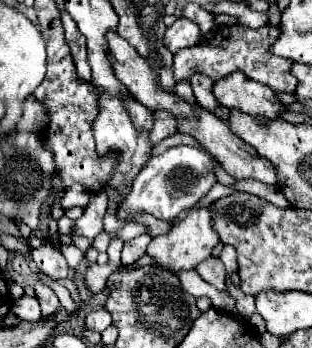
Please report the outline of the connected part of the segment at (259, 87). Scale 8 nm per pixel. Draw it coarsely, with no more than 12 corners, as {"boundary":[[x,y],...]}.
{"boundary":[[243,72],[215,82],[227,108],[275,120],[285,112],[275,90]]}

